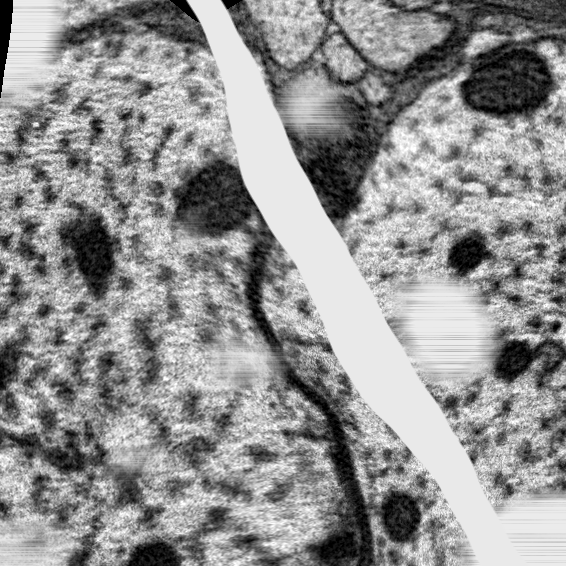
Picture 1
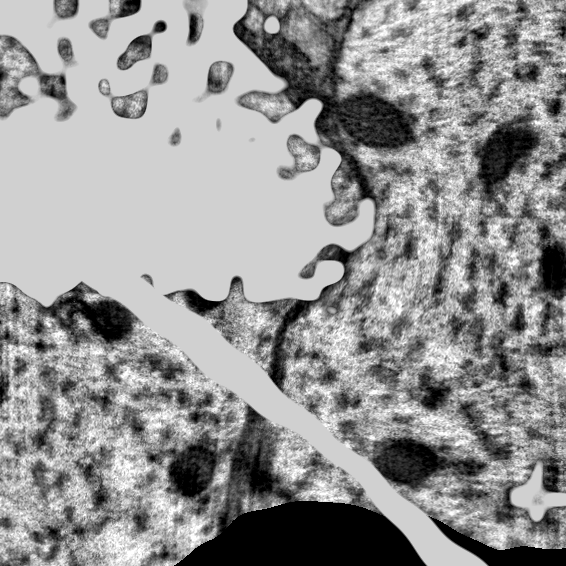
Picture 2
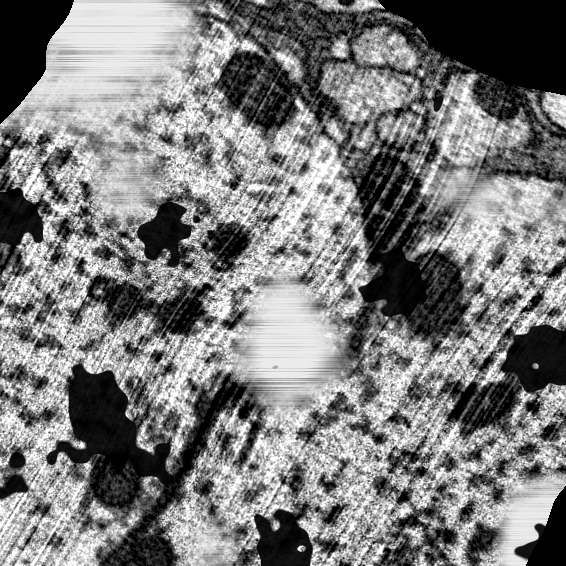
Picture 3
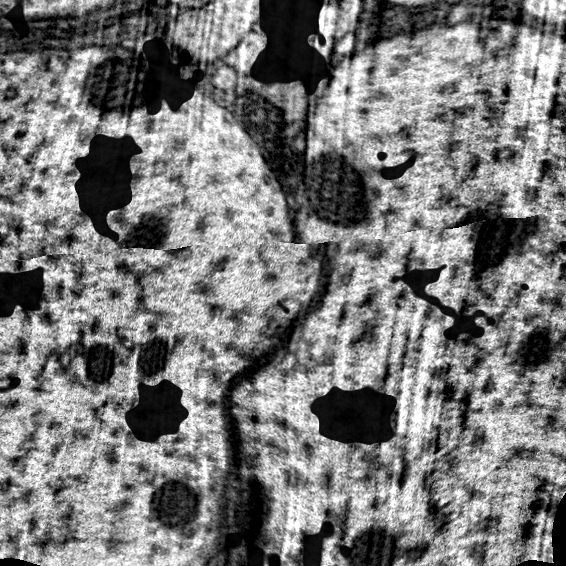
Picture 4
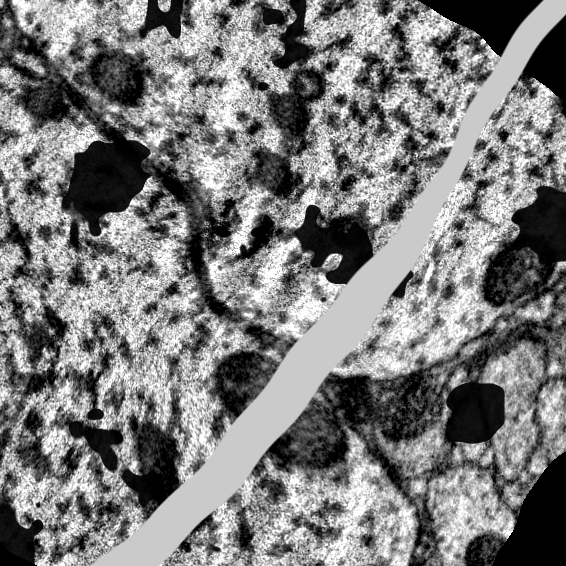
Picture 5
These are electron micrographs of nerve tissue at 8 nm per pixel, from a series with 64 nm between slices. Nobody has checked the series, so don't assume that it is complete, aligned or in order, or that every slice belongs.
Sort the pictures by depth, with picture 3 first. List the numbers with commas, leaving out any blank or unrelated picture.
3, 5, 1, 2, 4

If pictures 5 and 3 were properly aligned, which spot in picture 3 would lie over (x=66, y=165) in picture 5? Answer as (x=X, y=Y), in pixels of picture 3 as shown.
(x=217, y=525)

